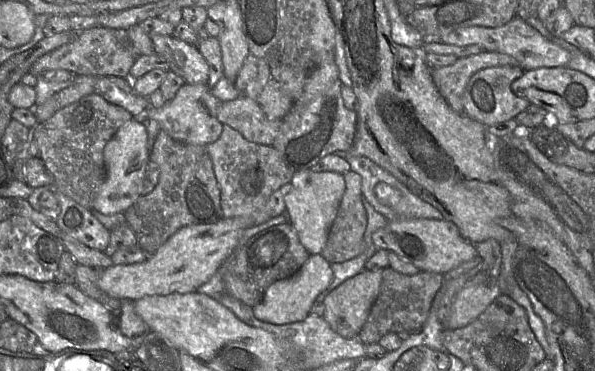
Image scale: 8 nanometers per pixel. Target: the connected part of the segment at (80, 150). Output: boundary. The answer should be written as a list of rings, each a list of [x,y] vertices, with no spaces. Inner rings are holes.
[[[93,92],[59,109],[48,120],[38,122],[32,129],[33,137],[39,149],[38,157],[51,177],[51,187],[88,210],[92,210],[94,200],[106,178],[106,166],[103,157],[104,147],[117,130],[132,117],[132,114],[123,107],[110,103],[104,99],[102,94]]]

